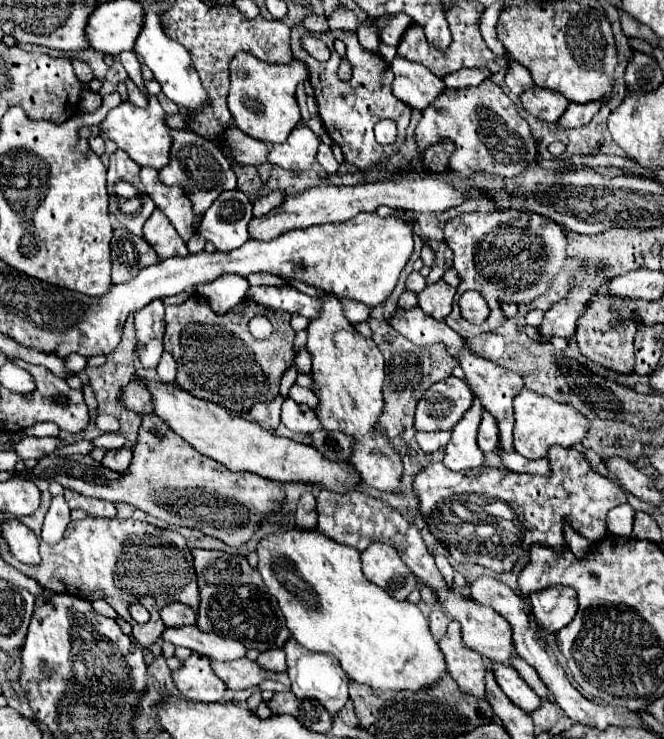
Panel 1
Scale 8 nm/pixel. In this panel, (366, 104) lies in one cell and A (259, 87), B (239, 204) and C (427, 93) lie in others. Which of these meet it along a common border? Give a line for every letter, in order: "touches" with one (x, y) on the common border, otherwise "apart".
A: touches (305, 64)
B: apart
C: touches (394, 93)

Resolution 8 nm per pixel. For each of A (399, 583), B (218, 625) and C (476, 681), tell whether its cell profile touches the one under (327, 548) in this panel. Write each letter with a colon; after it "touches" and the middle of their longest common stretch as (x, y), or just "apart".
A: touches (377, 584)
B: touches (276, 600)
C: touches (443, 656)

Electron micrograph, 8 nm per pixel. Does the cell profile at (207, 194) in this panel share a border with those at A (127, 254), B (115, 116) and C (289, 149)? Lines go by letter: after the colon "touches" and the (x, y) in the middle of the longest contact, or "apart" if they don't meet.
A: apart
B: touches (169, 150)
C: apart

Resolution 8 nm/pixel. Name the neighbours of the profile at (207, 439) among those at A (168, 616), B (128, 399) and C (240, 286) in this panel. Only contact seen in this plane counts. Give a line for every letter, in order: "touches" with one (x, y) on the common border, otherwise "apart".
A: apart
B: touches (147, 391)
C: apart

